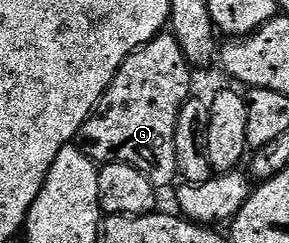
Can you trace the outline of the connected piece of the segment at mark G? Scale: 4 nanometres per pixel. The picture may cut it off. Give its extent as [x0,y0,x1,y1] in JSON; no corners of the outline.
[79,30,192,190]

